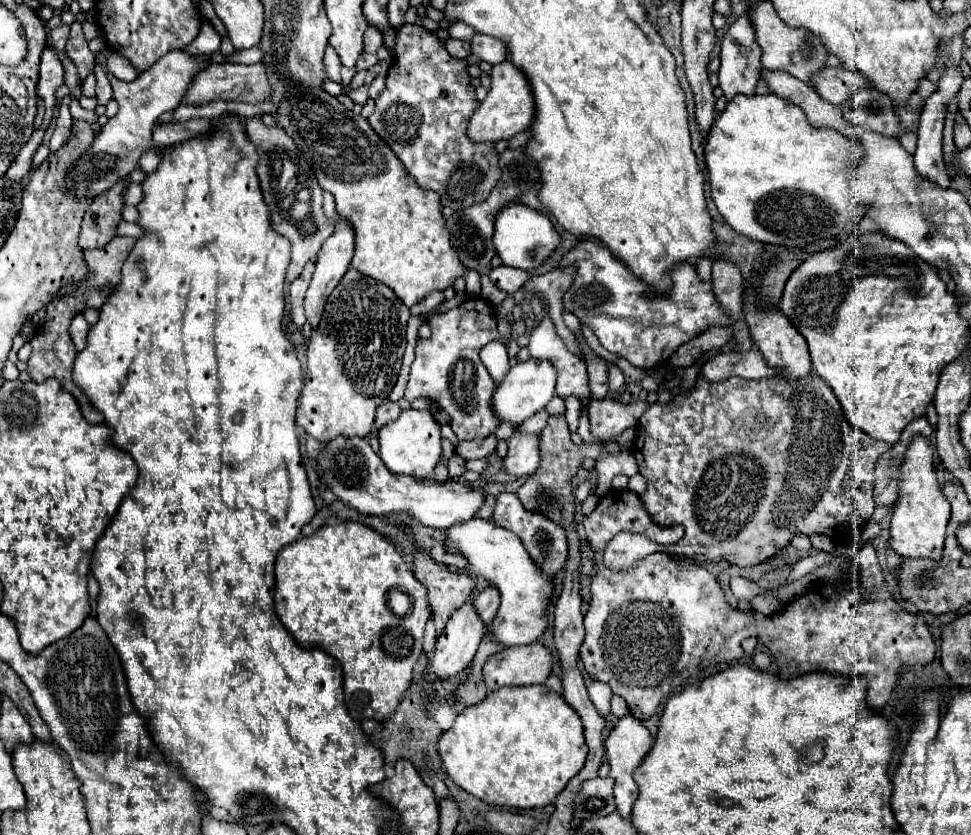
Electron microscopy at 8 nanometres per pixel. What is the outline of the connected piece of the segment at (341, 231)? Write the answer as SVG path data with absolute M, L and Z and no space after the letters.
M340 219L336 223L334 235L326 239L326 243L318 253L316 271L304 297L306 319L312 327L318 327L326 299L348 271L352 253L354 253L354 231L350 229L348 223Z

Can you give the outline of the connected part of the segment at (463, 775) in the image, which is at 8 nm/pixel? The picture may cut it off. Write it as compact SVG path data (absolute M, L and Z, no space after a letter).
M510 685L488 692L486 699L464 707L454 725L442 733L438 753L448 777L470 795L500 807L532 809L546 807L556 795L578 775L584 767L588 749L584 745L584 731L578 713L546 685Z

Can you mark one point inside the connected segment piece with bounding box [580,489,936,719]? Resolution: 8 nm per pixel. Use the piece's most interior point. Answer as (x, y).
(632, 644)

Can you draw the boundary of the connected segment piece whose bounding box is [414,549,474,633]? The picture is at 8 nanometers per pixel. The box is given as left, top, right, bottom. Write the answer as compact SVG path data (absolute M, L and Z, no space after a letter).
M416 549L414 565L416 565L416 579L428 589L428 601L432 605L434 621L440 633L450 615L462 603L468 601L468 595L474 589L474 579L468 573L452 573L440 567L422 549Z

